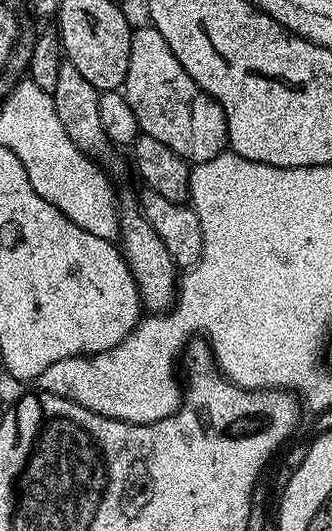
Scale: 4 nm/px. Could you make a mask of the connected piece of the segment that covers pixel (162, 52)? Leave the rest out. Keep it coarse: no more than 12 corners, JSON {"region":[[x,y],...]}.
{"region":[[152,25],[122,95],[140,132],[191,165],[226,150],[226,114]]}

